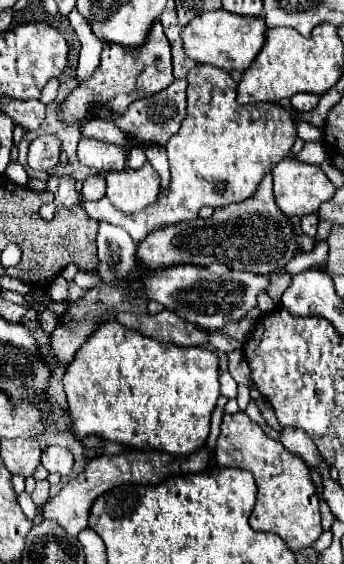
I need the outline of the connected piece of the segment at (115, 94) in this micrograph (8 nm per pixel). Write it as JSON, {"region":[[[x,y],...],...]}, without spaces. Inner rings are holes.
{"region":[[[157,20],[153,22],[145,42],[137,48],[127,48],[121,44],[109,44],[107,48],[103,48],[101,54],[101,64],[95,70],[95,74],[85,80],[79,82],[77,88],[73,90],[73,94],[67,98],[67,102],[61,106],[61,116],[63,122],[85,122],[91,114],[91,110],[95,110],[97,106],[109,106],[113,112],[125,112],[127,106],[133,100],[151,96],[159,90],[165,90],[171,82],[173,82],[173,62],[171,62],[171,44],[163,32],[163,24]]]}

